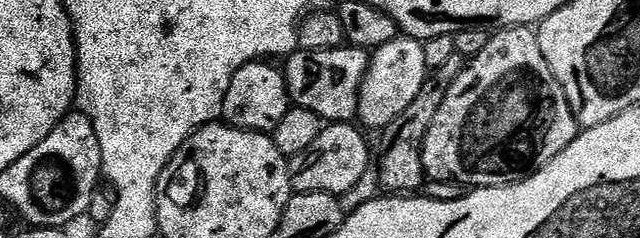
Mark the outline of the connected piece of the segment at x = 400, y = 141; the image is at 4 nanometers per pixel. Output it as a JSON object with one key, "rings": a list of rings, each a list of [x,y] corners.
{"rings":[[[456,53],[452,56],[452,60],[446,61],[441,68],[429,71],[424,80],[424,88],[420,88],[416,100],[412,100],[412,104],[408,104],[408,108],[404,108],[402,115],[391,126],[386,127],[381,135],[381,138],[383,137],[382,155],[379,158],[377,155],[376,158],[378,180],[383,191],[394,196],[406,196],[411,192],[421,191],[418,189],[421,188],[422,182],[427,181],[426,169],[422,163],[424,136],[428,132],[436,112],[440,112],[440,104],[444,104],[444,96],[448,96],[448,88],[452,88],[456,76],[460,76],[463,65],[462,55]]]}

